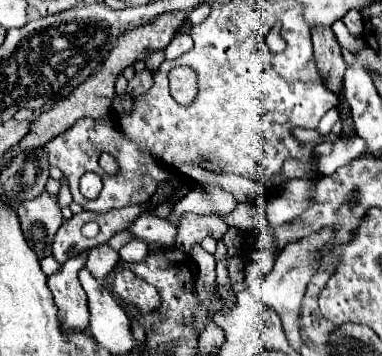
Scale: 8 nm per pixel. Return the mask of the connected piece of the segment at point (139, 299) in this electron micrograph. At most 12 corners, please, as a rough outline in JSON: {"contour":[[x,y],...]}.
{"contour":[[131,270],[113,274],[113,288],[141,310],[161,302],[159,292]]}

